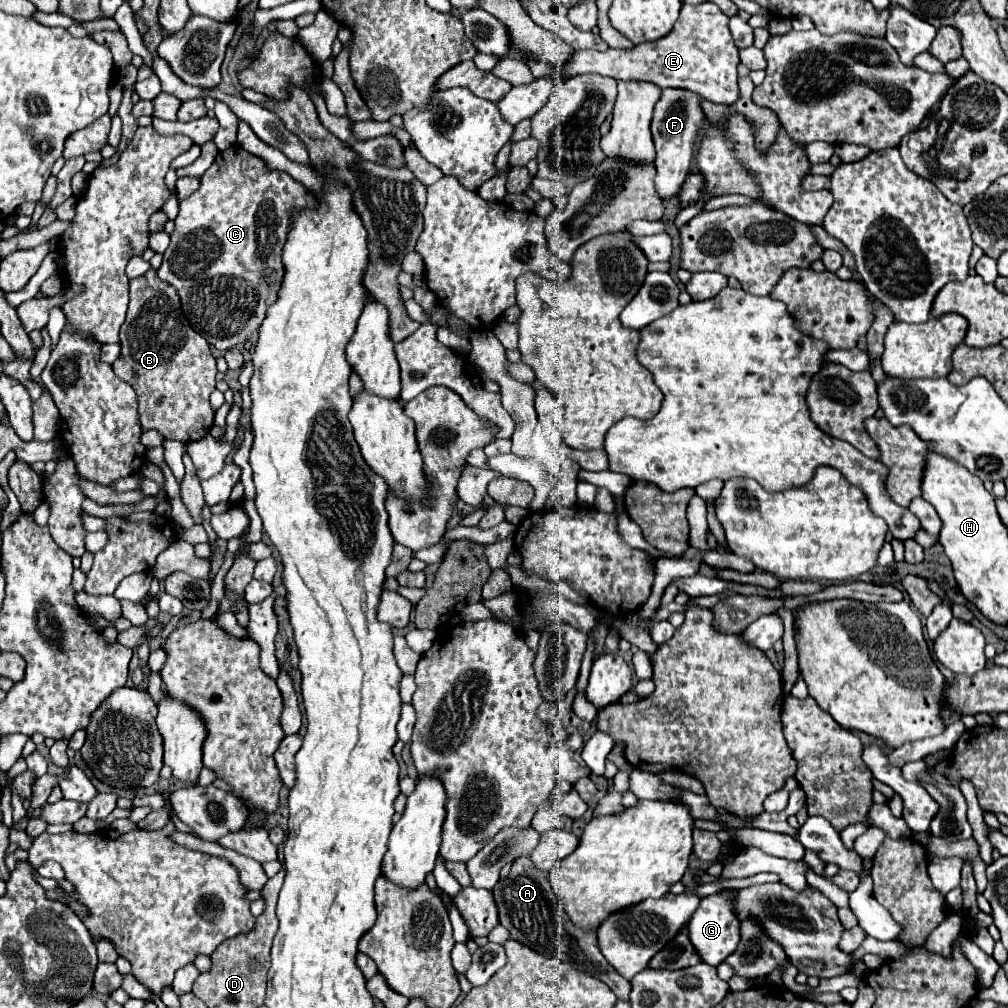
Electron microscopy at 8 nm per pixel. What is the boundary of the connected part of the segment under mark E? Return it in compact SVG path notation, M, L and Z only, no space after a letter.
M701 2L697 6L683 4L673 30L661 40L643 42L629 50L577 50L575 58L567 62L563 78L585 72L597 72L615 80L647 80L661 88L689 88L709 102L733 104L739 98L739 88L737 74L727 74L727 22L729 18L713 2Z

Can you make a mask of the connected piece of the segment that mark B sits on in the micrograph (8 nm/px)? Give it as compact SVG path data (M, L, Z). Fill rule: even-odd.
M151 268L137 280L129 282L131 286L131 302L127 310L127 320L121 326L121 356L113 362L113 370L119 378L129 382L137 392L139 402L139 422L143 430L157 430L165 438L193 442L201 440L209 434L213 426L213 410L209 406L209 394L215 390L217 366L211 354L209 344L203 336L199 336L191 324L187 322L177 290L163 282L157 276L157 270Z

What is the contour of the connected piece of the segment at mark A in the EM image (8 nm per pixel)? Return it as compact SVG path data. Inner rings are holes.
M527 856L513 862L507 880L501 880L493 888L501 924L511 932L513 940L519 940L543 956L559 958L579 970L585 970L587 974L593 974L595 978L601 978L617 994L617 998L629 998L631 984L621 974L617 974L615 968L599 952L595 930L579 930L579 926L567 918L563 904L559 902L555 890L551 890L551 882L547 882L547 874L549 872L539 870Z

